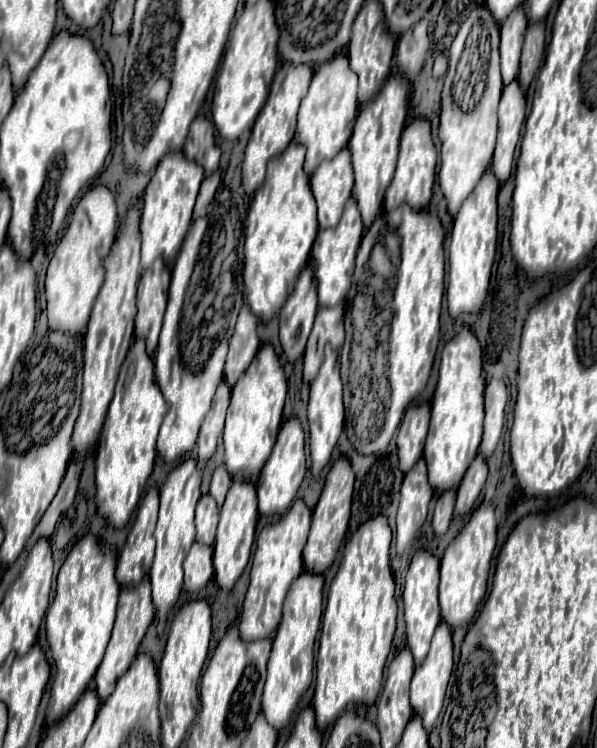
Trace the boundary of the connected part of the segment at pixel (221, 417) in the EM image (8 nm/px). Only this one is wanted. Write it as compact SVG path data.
M223 379L219 383L217 391L215 391L213 405L211 405L203 425L201 425L199 439L197 439L197 455L203 461L207 461L213 455L217 439L223 433L223 423L225 423L225 411L227 411L227 405L229 405L229 395L231 395L231 389L229 389L227 381Z

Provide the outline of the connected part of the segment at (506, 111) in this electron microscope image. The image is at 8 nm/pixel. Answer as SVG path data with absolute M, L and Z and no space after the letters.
M517 79L503 87L497 115L499 115L499 133L491 169L495 177L503 183L511 173L513 153L521 137L521 125L525 121L525 97Z

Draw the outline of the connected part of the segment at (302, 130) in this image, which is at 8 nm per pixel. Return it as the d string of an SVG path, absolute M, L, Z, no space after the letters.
M337 53L333 59L321 63L311 79L309 93L301 101L297 115L297 141L307 147L305 171L311 175L315 167L327 159L333 159L349 141L357 115L357 75L349 69L345 53Z

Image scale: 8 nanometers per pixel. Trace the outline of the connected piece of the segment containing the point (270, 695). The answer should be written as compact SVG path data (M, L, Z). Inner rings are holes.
M303 571L289 587L283 603L283 617L273 637L273 649L267 665L267 681L263 689L263 715L269 725L281 731L293 717L299 697L313 681L313 643L323 615L323 575Z

